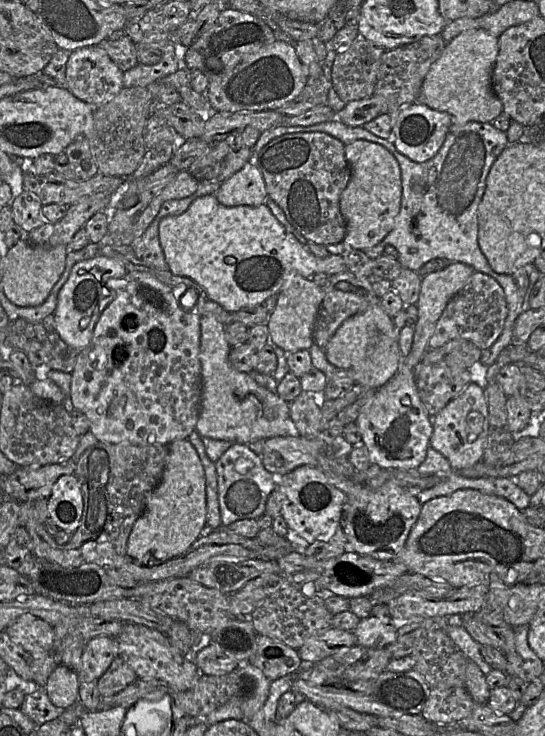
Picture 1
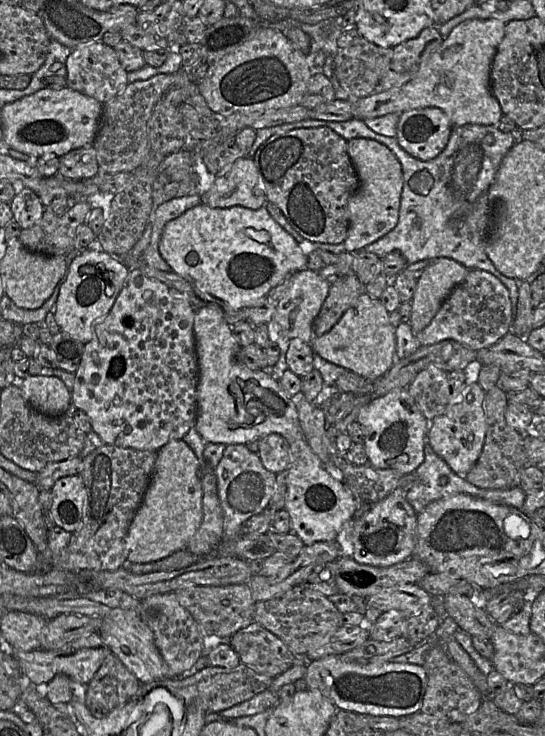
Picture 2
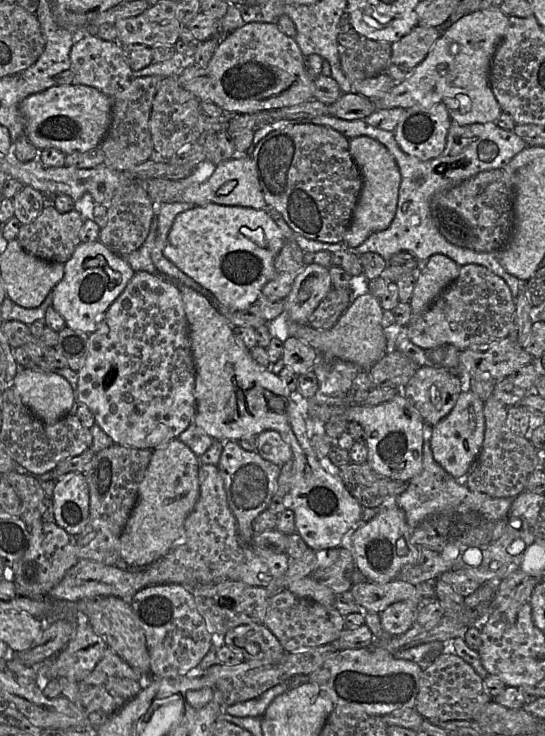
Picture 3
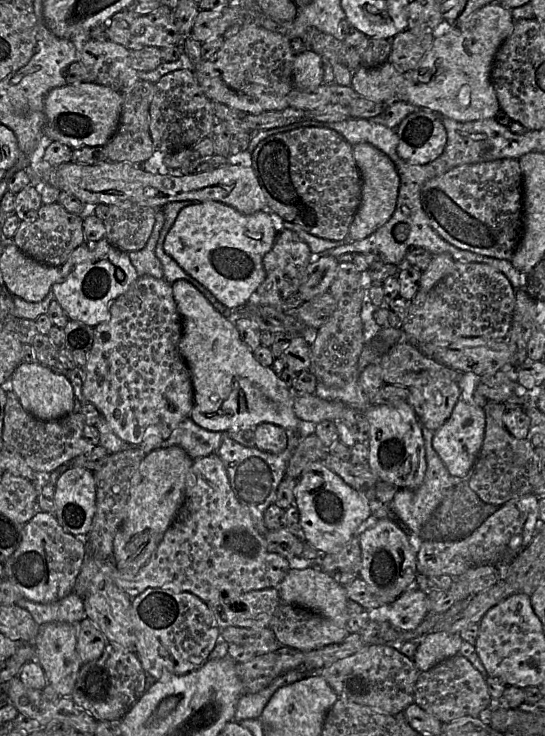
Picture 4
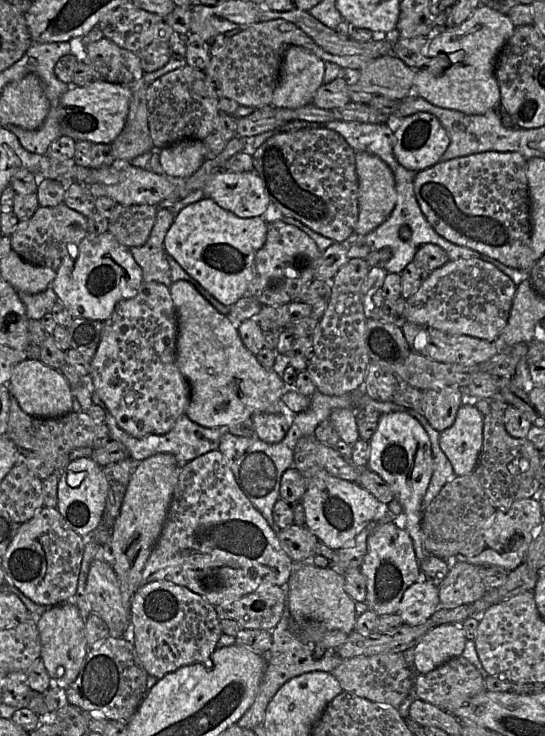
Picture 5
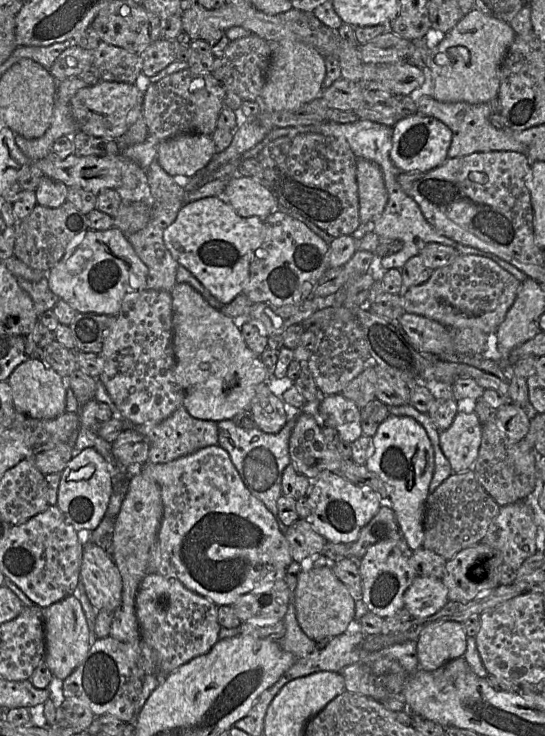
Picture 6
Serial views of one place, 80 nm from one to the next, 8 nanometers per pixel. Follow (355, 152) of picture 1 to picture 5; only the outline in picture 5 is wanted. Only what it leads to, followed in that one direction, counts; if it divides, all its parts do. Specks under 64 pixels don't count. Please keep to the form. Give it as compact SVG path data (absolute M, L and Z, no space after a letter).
M355 153L358 178L358 220L354 232L366 235L387 220L395 207L397 193L394 176L378 156Z

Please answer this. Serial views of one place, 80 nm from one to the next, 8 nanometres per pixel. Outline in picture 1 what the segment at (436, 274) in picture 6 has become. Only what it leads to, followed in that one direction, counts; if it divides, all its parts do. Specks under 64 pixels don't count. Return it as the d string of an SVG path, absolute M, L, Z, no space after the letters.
M475 271L467 284L446 305L428 341L429 349L441 347L451 340L465 340L480 350L489 349L500 337L507 315L503 288L491 276Z

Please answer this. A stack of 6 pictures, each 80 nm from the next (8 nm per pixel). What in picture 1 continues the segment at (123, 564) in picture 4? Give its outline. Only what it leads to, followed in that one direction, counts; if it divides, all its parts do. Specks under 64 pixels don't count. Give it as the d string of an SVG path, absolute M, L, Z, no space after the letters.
M187 440L168 444L161 480L149 495L127 543L127 556L142 564L167 561L186 551L207 526L205 471L194 446Z

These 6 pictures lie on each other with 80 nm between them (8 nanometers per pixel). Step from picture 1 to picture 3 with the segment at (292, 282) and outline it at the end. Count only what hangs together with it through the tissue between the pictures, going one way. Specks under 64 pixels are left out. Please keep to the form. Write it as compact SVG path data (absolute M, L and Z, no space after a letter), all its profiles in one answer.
M311 263L297 274L284 301L284 312L297 323L308 323L309 317L332 288L329 268Z

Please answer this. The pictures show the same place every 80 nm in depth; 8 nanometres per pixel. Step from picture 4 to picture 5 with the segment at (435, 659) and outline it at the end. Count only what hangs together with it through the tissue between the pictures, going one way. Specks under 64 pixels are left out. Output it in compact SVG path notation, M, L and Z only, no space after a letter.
M461 624L439 625L422 636L414 648L414 670L427 673L462 655L467 638Z

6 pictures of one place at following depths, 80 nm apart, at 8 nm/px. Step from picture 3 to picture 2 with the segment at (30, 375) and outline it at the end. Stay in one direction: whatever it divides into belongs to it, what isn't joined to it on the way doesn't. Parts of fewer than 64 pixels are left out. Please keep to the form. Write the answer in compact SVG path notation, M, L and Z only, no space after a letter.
M28 375L17 382L27 402L48 416L64 414L72 402L71 392L64 382L54 375Z

